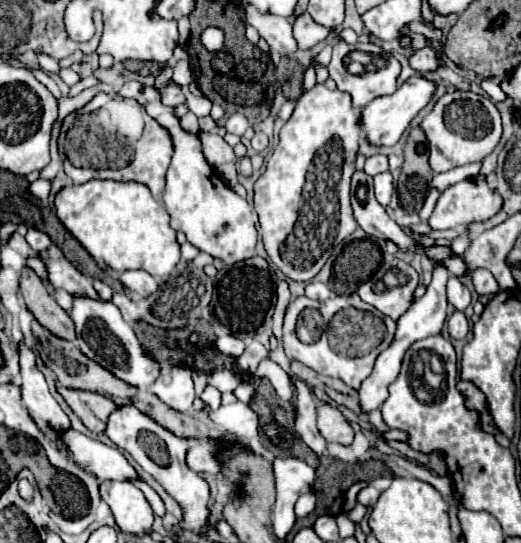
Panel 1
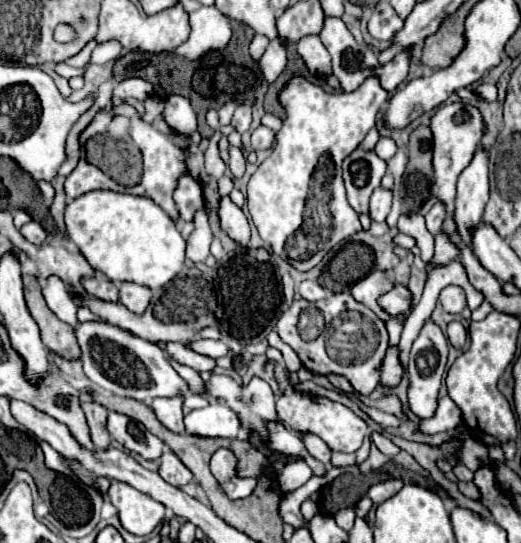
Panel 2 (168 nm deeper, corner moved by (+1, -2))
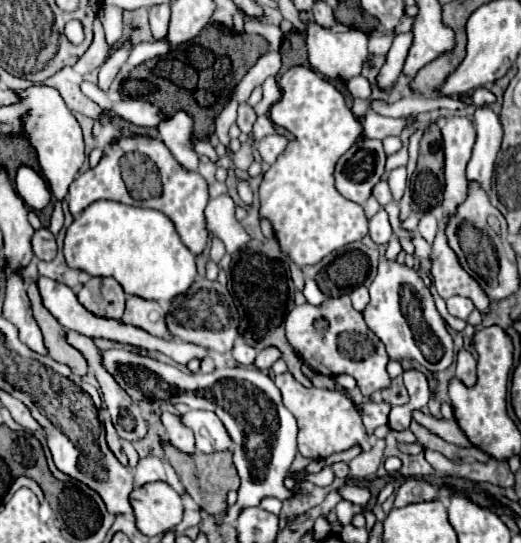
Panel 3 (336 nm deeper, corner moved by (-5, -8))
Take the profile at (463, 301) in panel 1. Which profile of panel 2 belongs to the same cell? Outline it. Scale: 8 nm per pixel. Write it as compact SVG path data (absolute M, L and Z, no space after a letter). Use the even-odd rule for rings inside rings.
M448 285L448 287L444 287L442 293L440 293L440 303L442 303L442 307L444 307L448 313L458 315L458 313L462 313L462 309L466 307L466 295L464 295L464 291L462 291L460 287Z

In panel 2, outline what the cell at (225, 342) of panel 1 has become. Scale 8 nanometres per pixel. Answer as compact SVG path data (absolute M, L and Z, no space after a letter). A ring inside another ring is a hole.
M198 339L194 343L190 343L190 349L202 353L202 355L208 355L208 357L214 357L214 359L220 359L224 355L228 355L228 345L224 341L218 341L218 339Z

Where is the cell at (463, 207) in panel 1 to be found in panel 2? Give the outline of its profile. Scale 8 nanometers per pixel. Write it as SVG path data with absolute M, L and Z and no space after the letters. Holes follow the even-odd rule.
M438 201L426 215L426 227L432 235L440 233L442 231L442 225L444 225L444 219L446 219L446 205L442 201Z

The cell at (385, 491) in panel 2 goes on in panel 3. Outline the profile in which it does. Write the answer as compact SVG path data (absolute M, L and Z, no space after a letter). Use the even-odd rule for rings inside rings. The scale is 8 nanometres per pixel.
M406 481L398 493L396 493L396 501L394 507L406 507L410 503L420 503L420 501L434 501L440 497L440 491L436 485L426 481Z

